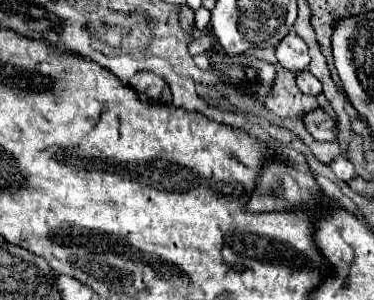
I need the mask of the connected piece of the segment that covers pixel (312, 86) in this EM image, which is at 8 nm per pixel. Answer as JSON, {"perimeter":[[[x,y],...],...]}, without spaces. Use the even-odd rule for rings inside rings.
{"perimeter":[[[308,69],[296,73],[296,85],[300,87],[302,93],[308,93],[308,95],[318,95],[318,93],[322,93],[320,81],[318,81]]]}

